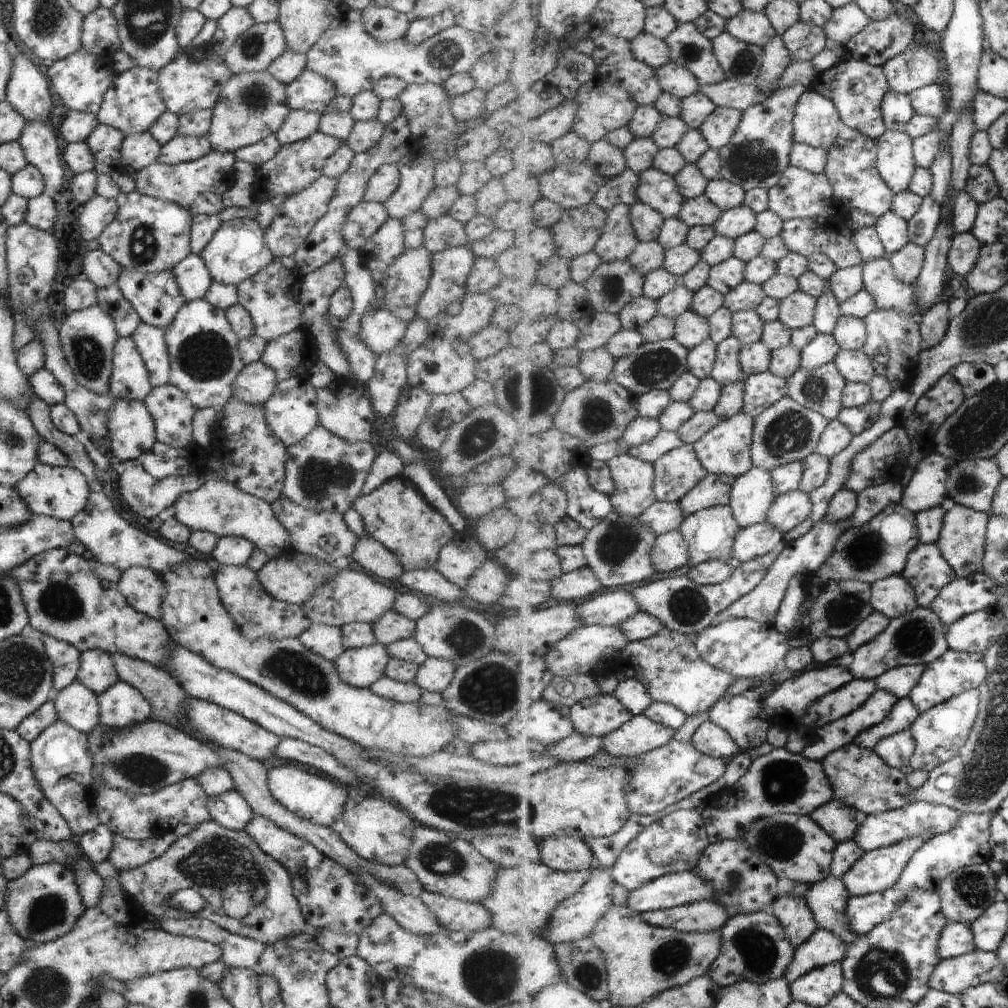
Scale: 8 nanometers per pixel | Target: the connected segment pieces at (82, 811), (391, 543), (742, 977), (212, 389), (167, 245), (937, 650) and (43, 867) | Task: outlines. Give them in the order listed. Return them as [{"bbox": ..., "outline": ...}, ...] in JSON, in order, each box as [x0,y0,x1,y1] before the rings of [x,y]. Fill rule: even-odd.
[{"bbox":[30,720,99,840],"outline":[[[60,720],[42,731],[30,745],[30,764],[34,773],[34,779],[38,781],[42,794],[48,802],[51,802],[58,812],[64,817],[69,829],[72,831],[74,840],[84,833],[94,830],[99,825],[99,818],[95,809],[95,793],[92,788],[93,764],[87,750],[87,738],[83,732],[68,726]]]},{"bbox":[353,476,456,571],"outline":[[[406,476],[390,479],[376,490],[361,494],[353,509],[362,517],[367,534],[393,552],[405,571],[434,569],[442,547],[456,535],[446,519],[424,500]]]},{"bbox":[708,910,798,987],"outline":[[[766,910],[732,916],[721,931],[723,951],[708,974],[723,987],[736,985],[740,981],[767,983],[781,979],[796,958],[798,947],[789,939],[785,926],[776,914]]]},{"bbox":[163,299,245,409],"outline":[[[196,299],[182,306],[163,331],[171,364],[169,383],[185,392],[197,409],[221,409],[231,399],[234,379],[245,365],[225,311]]]},{"bbox":[97,190,192,275],"outline":[[[136,190],[120,193],[115,201],[118,212],[97,239],[100,248],[122,269],[138,271],[145,275],[172,271],[191,253],[192,215],[185,208],[170,201],[140,194]]]},{"bbox":[849,605,949,679],"outline":[[[920,605],[912,612],[893,618],[884,633],[855,651],[849,669],[858,679],[877,679],[889,670],[901,666],[928,666],[949,652],[948,636],[949,626],[942,617],[932,607]]]},{"bbox":[7,863,86,945],"outline":[[[60,863],[32,865],[20,878],[7,881],[7,917],[14,932],[23,939],[37,942],[38,945],[55,941],[75,929],[76,921],[86,908],[84,905],[73,872]]]}]

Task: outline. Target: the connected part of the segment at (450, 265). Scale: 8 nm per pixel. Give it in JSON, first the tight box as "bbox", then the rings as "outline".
{"bbox":[415,244,476,321],"outline":[[[469,244],[433,253],[429,285],[418,301],[415,316],[428,321],[465,293],[466,277],[476,258]]]}

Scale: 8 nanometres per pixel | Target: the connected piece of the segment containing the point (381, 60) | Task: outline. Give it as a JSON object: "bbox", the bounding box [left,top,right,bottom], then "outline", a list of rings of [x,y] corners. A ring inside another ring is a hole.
{"bbox":[305,9,492,98],"outline":[[[349,9],[340,13],[305,54],[307,68],[333,83],[338,96],[352,98],[372,89],[378,79],[388,75],[401,78],[407,86],[442,85],[452,75],[470,73],[476,60],[492,49],[484,34],[467,31],[456,24],[419,45],[408,44],[405,38],[393,43],[379,43],[364,30],[361,18],[361,11]]]}

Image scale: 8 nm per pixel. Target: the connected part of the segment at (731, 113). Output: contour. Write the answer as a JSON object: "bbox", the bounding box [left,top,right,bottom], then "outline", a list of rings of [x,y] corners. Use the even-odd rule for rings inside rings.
{"bbox":[701,107,744,150],"outline":[[[717,107],[712,117],[701,126],[702,134],[712,149],[722,150],[728,146],[744,118],[744,112],[730,107]]]}

